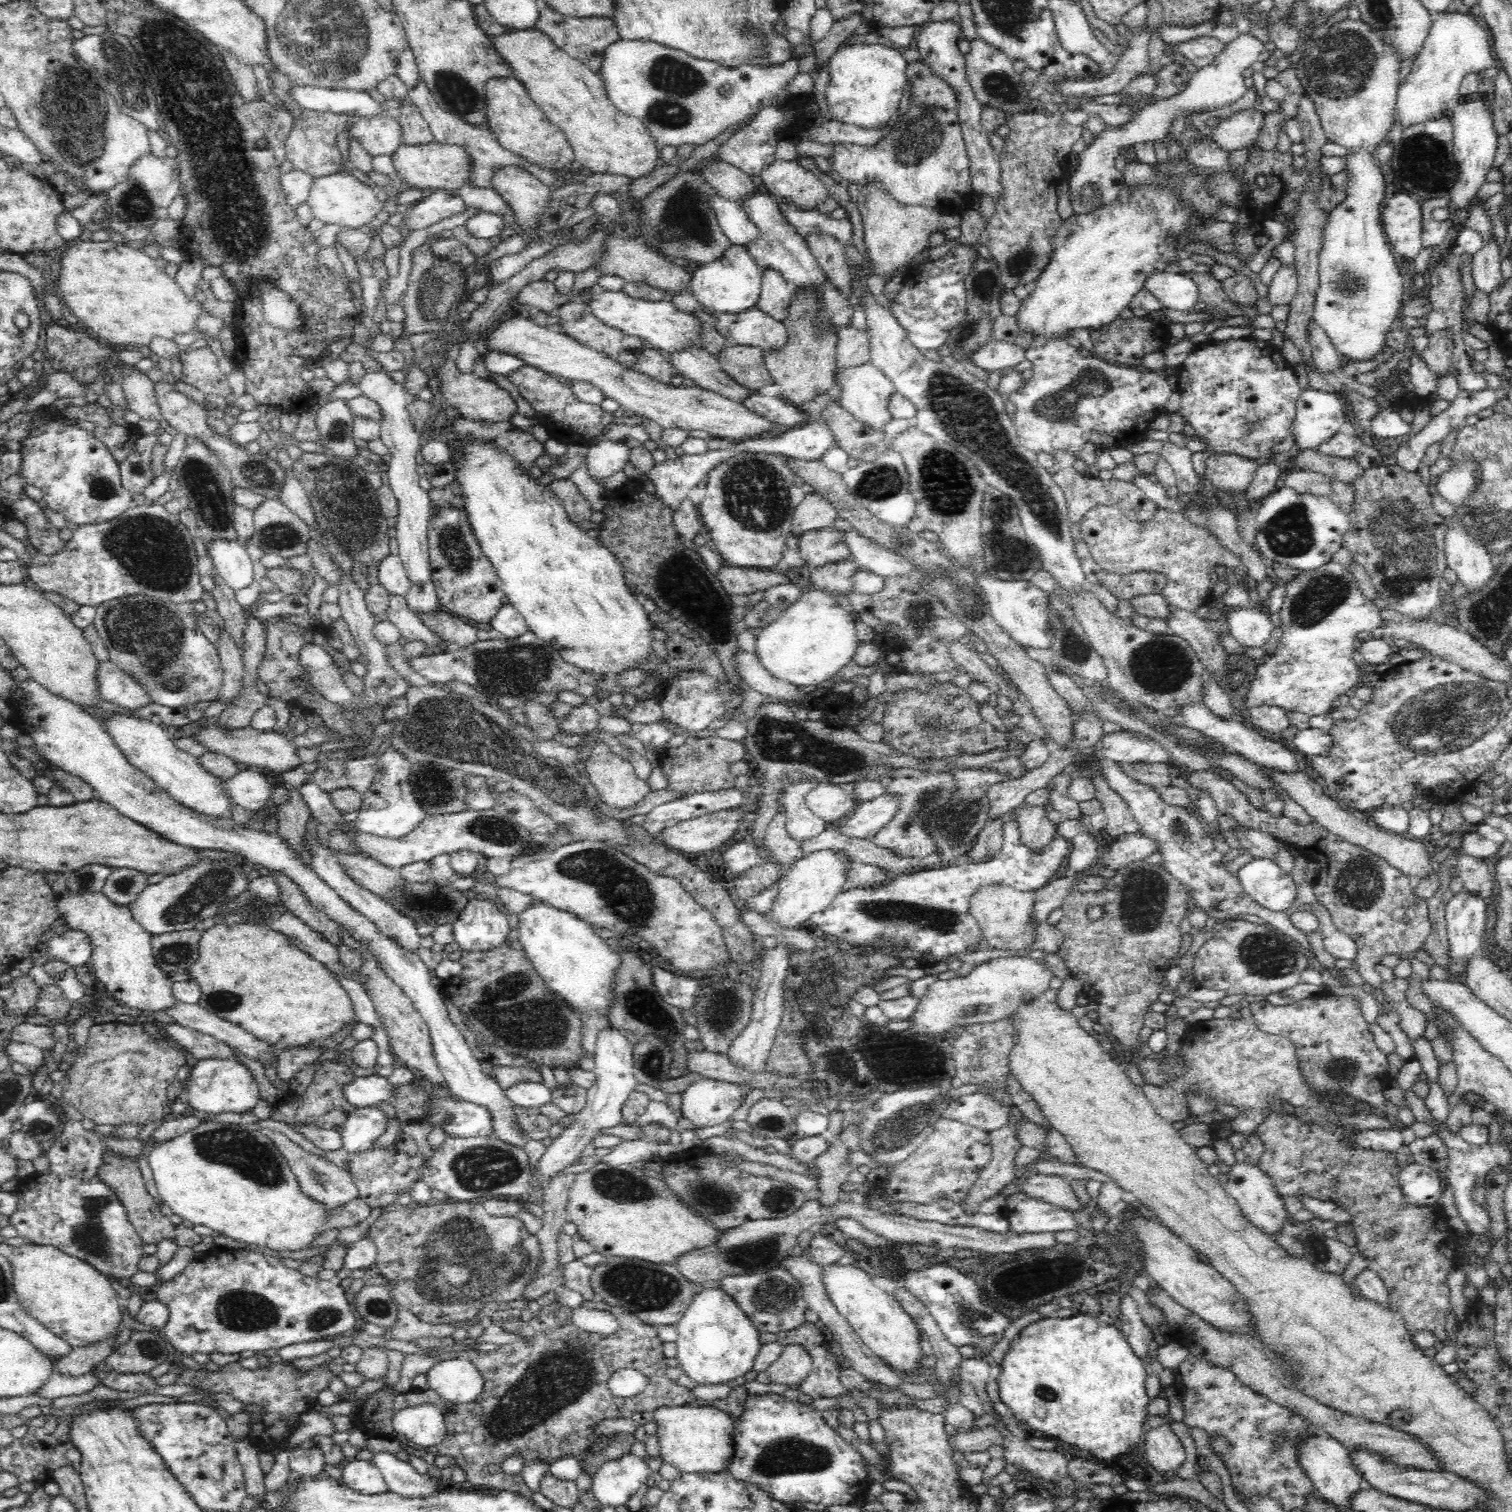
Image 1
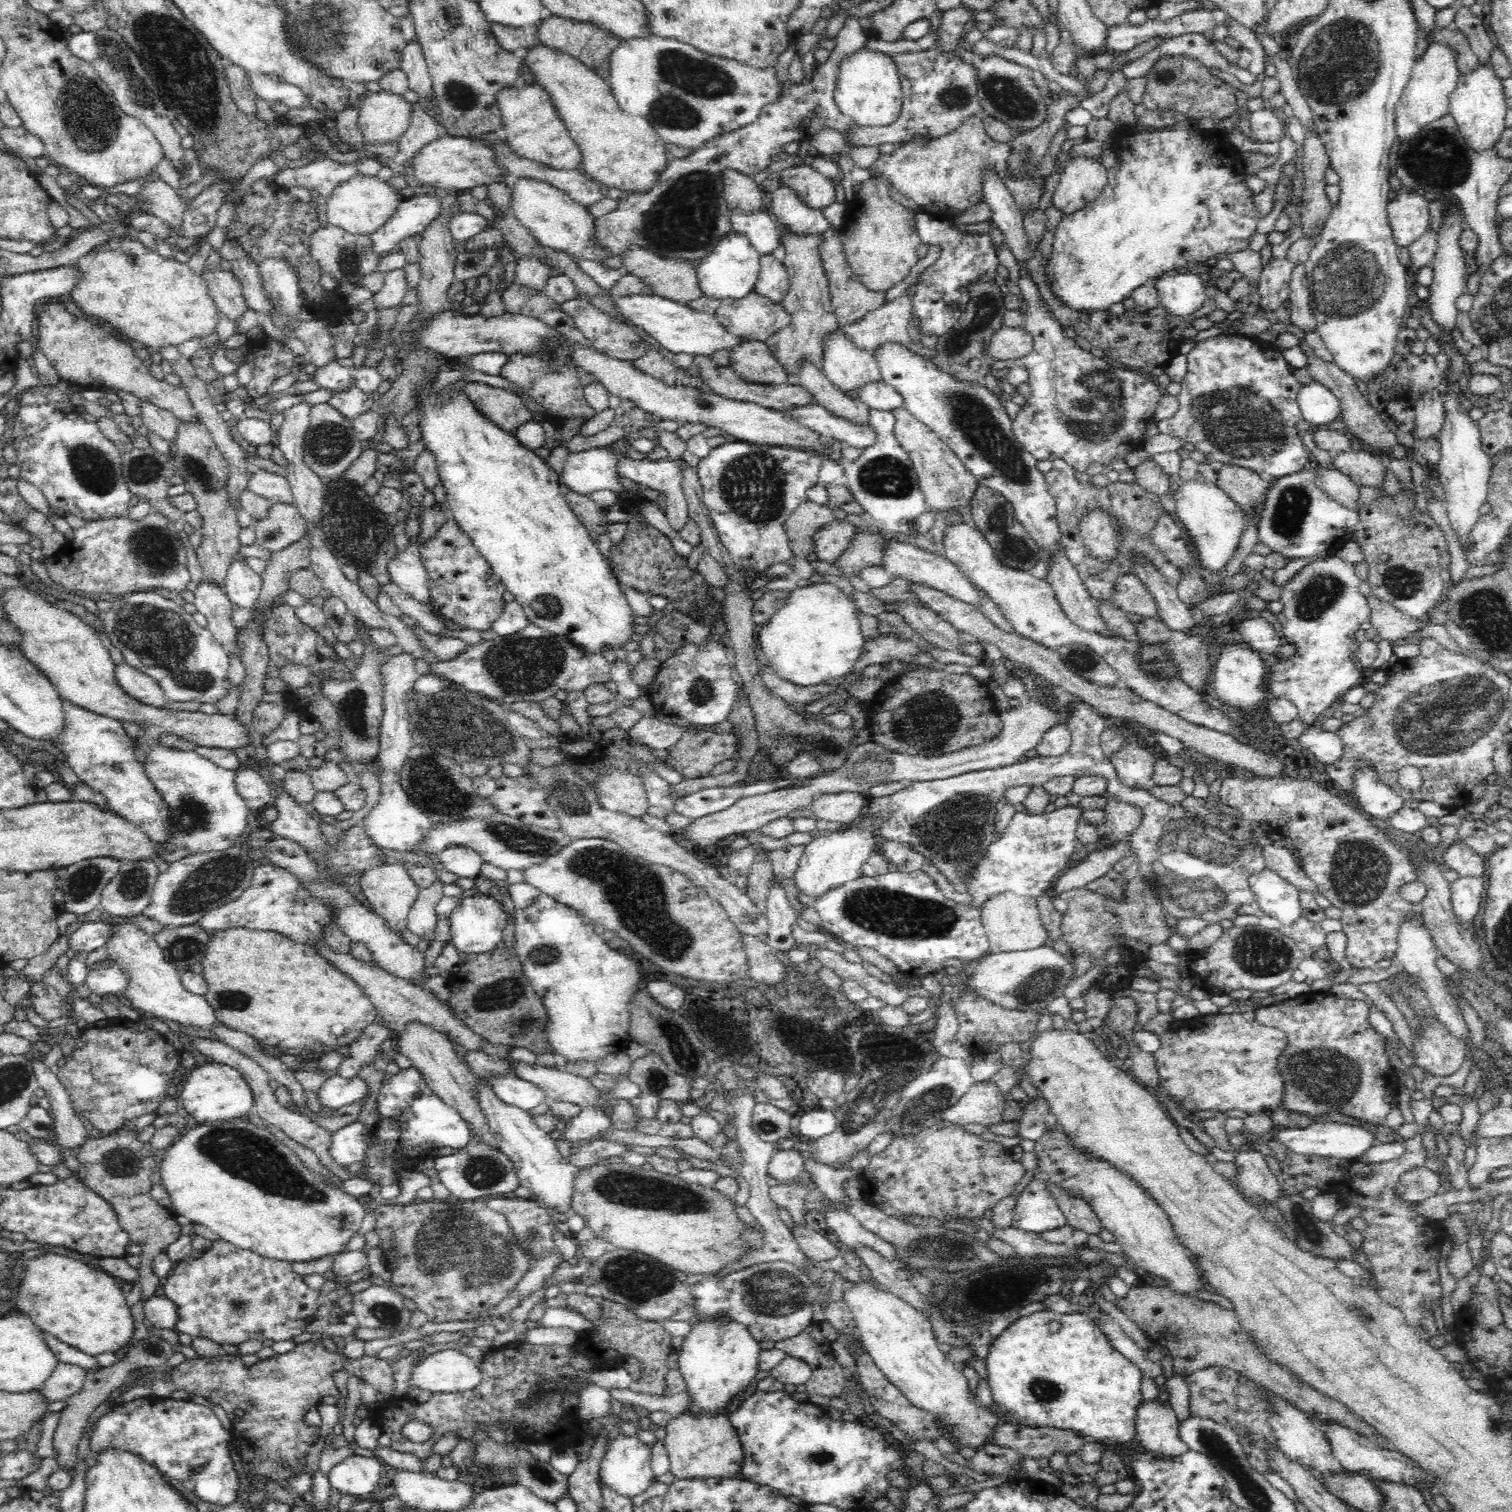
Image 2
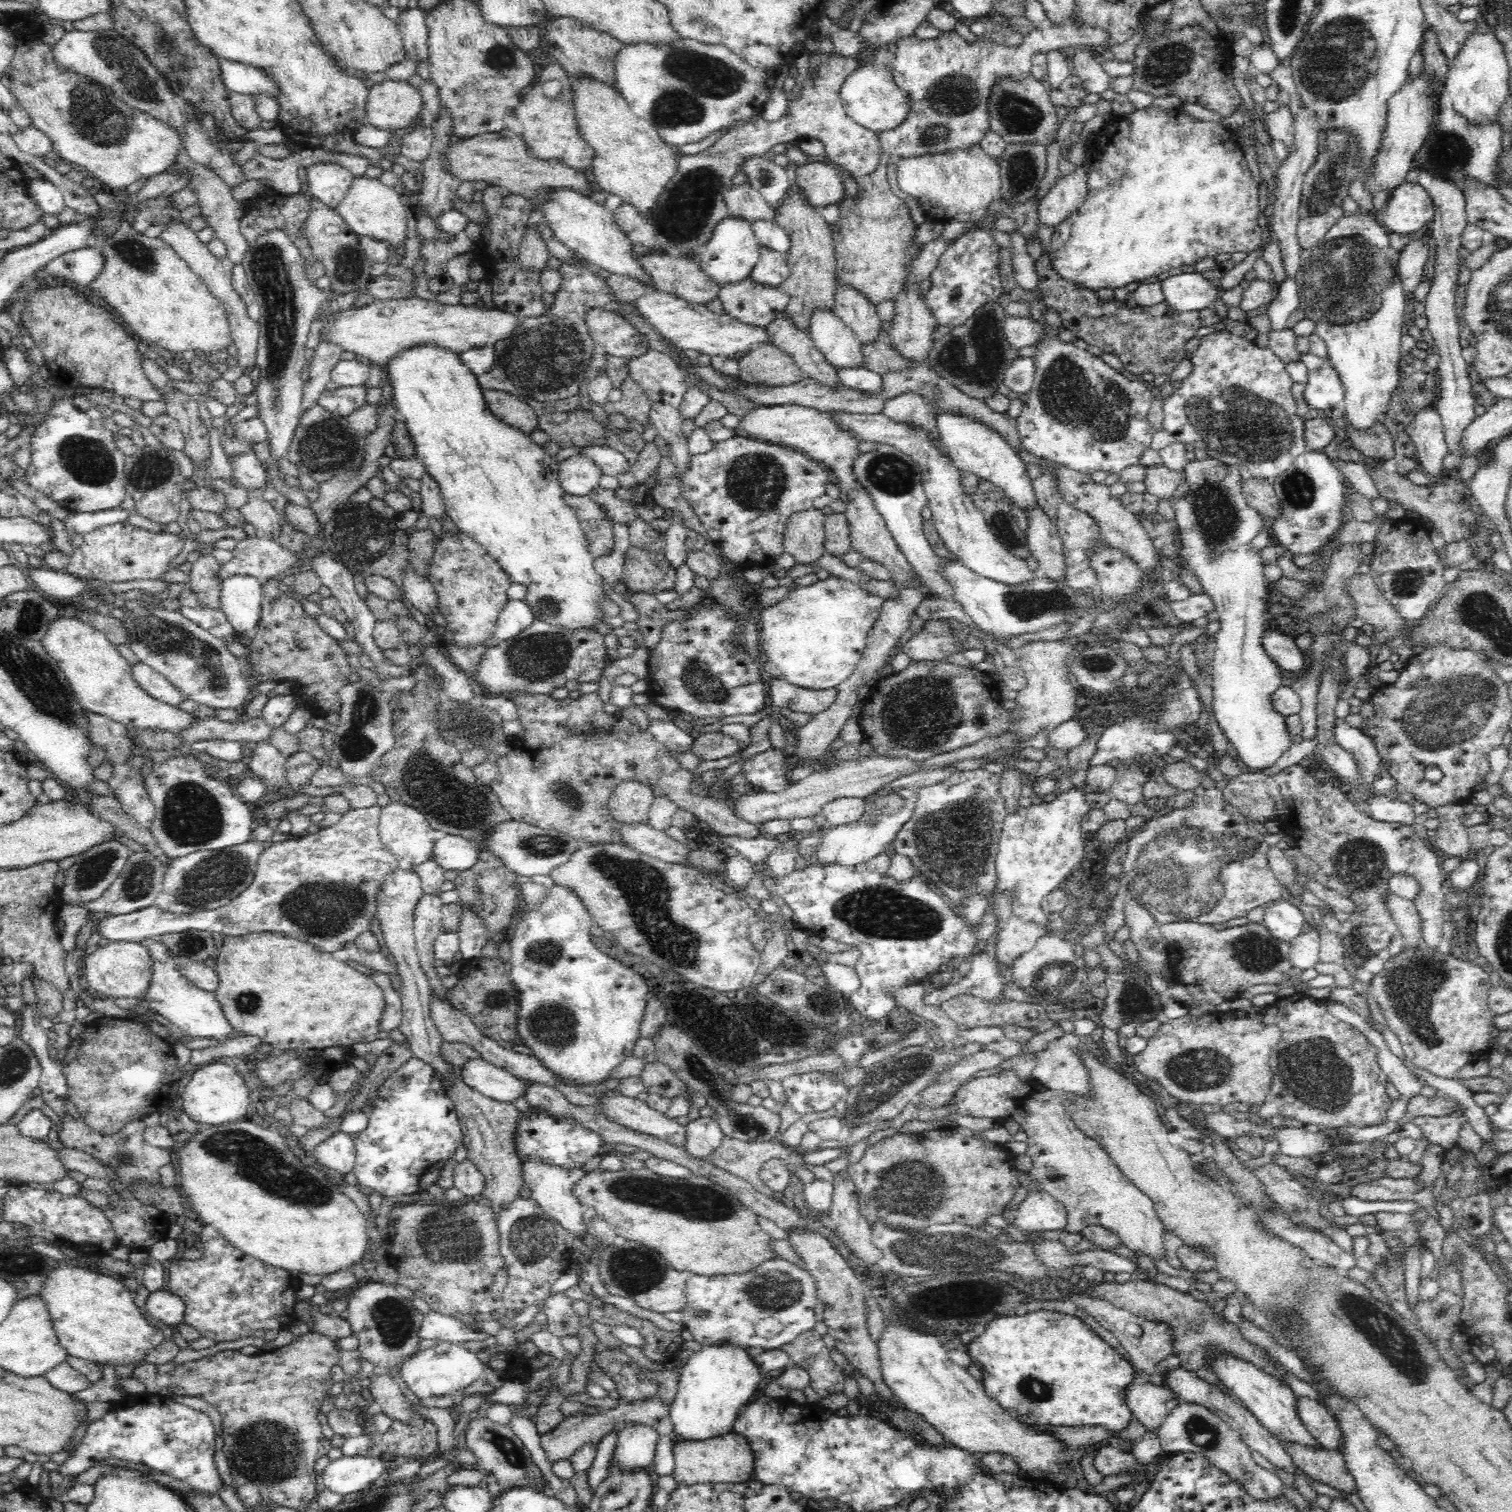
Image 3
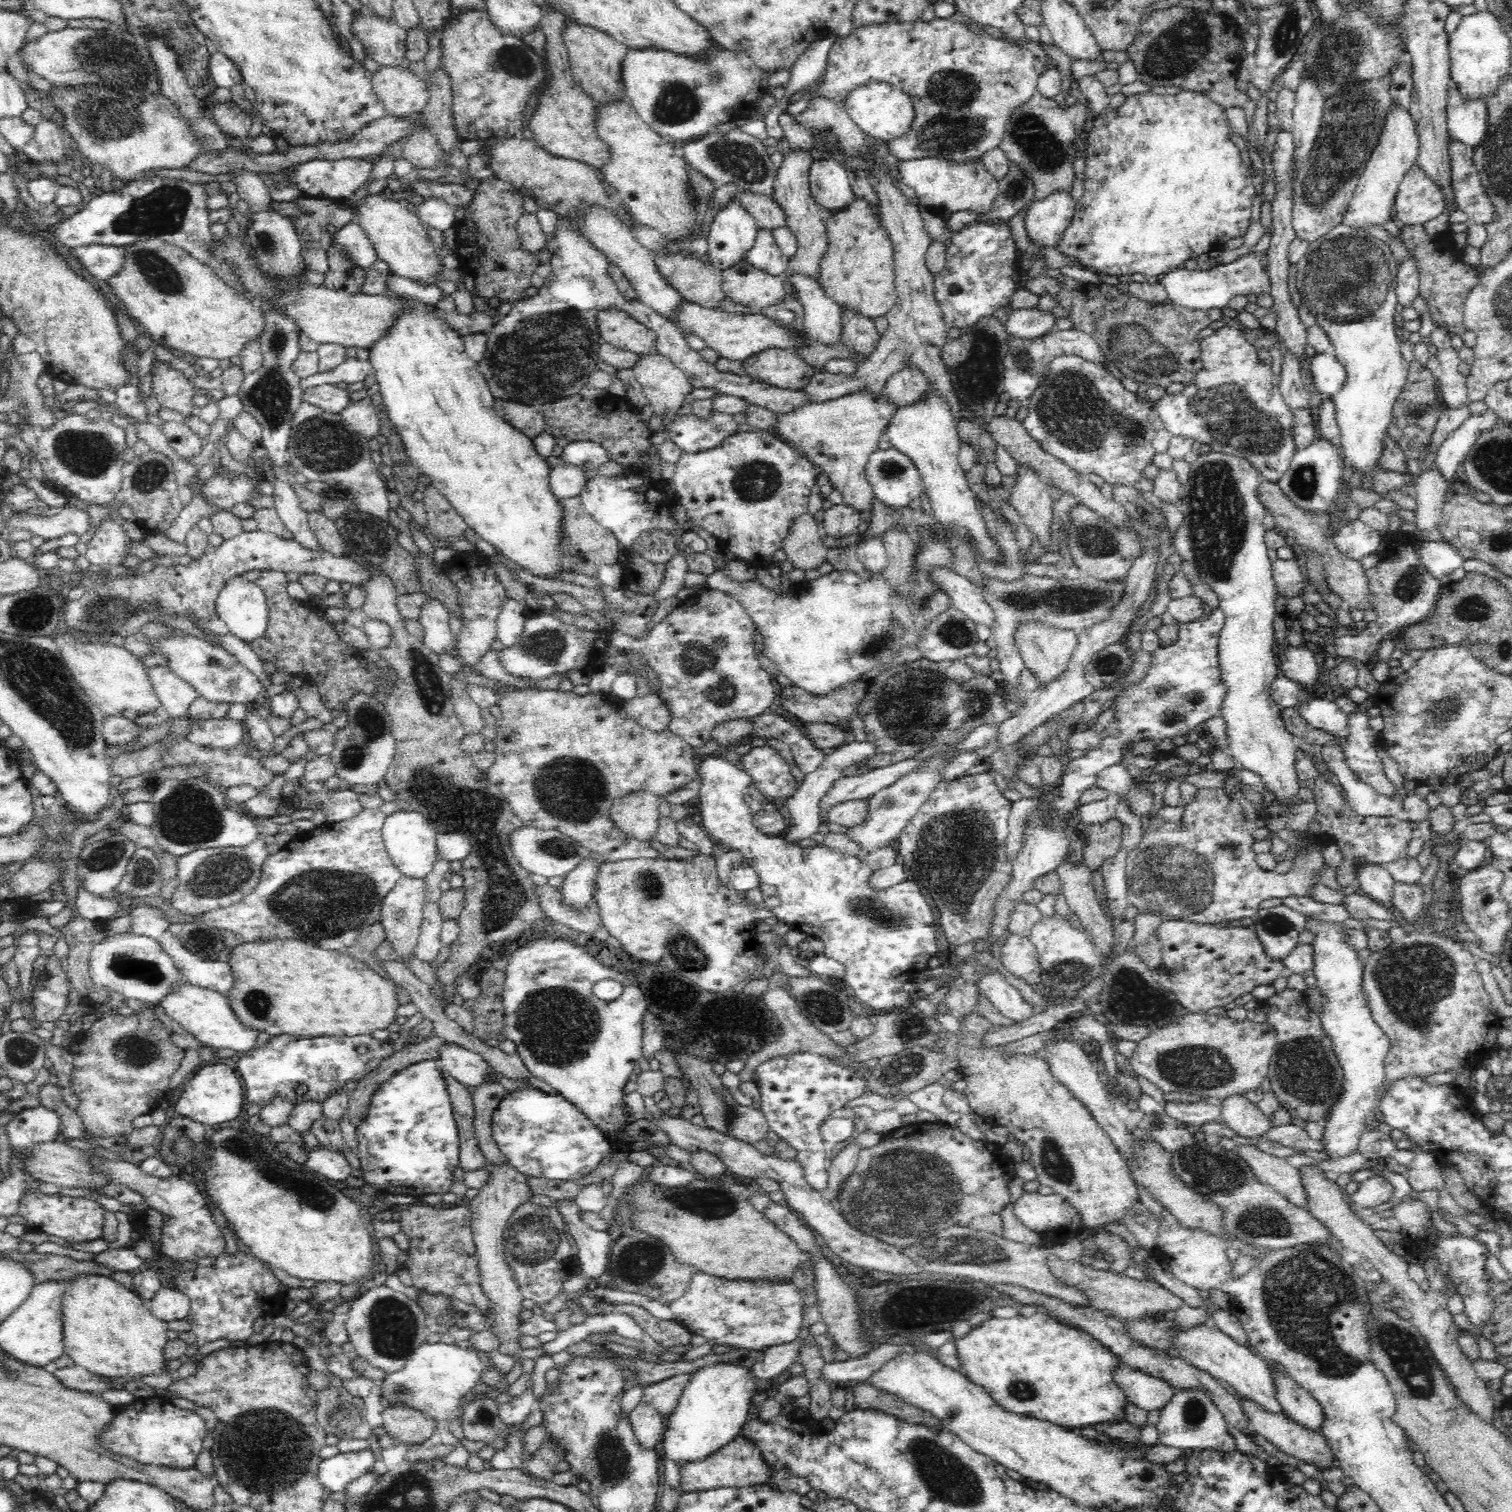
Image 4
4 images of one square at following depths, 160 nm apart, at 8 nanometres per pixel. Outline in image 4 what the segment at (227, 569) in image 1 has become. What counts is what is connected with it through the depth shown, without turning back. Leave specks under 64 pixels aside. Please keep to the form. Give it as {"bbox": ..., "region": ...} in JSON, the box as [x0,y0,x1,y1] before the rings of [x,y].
{"bbox":[215,577,269,642],"region":[[[234,577],[221,588],[215,604],[215,612],[226,623],[230,633],[244,642],[252,642],[260,638],[267,630],[267,619],[269,612],[267,600],[262,588],[242,577]]]}

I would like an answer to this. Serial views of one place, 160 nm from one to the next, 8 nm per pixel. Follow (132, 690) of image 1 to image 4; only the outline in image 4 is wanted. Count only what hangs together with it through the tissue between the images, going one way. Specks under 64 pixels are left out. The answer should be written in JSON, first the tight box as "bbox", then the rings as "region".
{"bbox":[146,666,199,719],"region":[[[166,666],[148,667],[146,671],[158,698],[169,711],[169,716],[174,719],[186,715],[188,706],[199,697],[198,693]]]}

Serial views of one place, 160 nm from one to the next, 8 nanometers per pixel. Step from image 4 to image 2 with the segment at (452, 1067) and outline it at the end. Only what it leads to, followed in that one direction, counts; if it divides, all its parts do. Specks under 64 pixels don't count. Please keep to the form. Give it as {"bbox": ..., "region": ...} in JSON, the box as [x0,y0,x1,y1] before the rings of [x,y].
{"bbox":[481,1075,550,1111],"region":[[[516,1075],[481,1077],[481,1082],[489,1084],[493,1088],[494,1094],[506,1104],[525,1111],[550,1102],[541,1088]]]}

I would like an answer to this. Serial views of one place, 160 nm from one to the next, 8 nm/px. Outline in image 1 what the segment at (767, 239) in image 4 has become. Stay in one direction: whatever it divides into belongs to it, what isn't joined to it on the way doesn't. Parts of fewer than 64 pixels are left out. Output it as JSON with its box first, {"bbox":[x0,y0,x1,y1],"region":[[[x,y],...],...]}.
{"bbox":[757,269,795,322],"region":[[[764,269],[761,280],[761,296],[757,305],[773,320],[784,322],[792,304],[795,289],[787,284],[782,274],[774,269]]]}

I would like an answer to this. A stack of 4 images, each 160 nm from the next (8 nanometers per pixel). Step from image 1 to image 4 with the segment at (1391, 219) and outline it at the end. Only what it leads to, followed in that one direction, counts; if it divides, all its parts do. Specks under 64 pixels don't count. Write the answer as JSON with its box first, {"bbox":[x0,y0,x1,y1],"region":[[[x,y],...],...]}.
{"bbox":[1393,163,1446,226],"region":[[[1418,163],[1413,165],[1395,195],[1393,216],[1400,226],[1423,225],[1440,216],[1446,206],[1442,187],[1427,178]]]}

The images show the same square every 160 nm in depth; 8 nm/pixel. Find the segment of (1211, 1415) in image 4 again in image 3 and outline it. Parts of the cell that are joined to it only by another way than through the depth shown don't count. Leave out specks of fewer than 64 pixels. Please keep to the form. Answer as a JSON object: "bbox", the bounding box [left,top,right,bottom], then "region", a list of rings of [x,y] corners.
{"bbox":[1158,1400,1284,1501],"region":[[[1180,1400],[1178,1406],[1161,1424],[1158,1437],[1162,1452],[1197,1452],[1206,1456],[1219,1470],[1224,1470],[1233,1482],[1240,1482],[1256,1501],[1283,1495],[1284,1484],[1277,1474],[1256,1464],[1252,1459],[1251,1448],[1242,1440],[1239,1433],[1233,1431],[1222,1418],[1200,1404]]]}

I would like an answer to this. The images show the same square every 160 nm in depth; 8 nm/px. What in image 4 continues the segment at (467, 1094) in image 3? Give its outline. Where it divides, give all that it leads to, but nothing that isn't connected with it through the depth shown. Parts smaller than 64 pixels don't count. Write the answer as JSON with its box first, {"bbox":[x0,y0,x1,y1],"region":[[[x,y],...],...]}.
{"bbox":[466,1159,534,1356],"region":[[[488,1159],[482,1165],[482,1169],[487,1172],[487,1182],[479,1189],[477,1196],[468,1200],[466,1204],[472,1210],[473,1241],[477,1250],[481,1287],[491,1302],[489,1315],[486,1317],[490,1320],[490,1326],[496,1331],[495,1335],[500,1340],[500,1353],[514,1356],[521,1349],[519,1340],[523,1335],[519,1327],[522,1321],[518,1316],[524,1309],[522,1307],[524,1297],[520,1293],[518,1281],[514,1279],[514,1270],[506,1263],[503,1232],[512,1213],[521,1204],[530,1201],[534,1194],[528,1185],[528,1177],[510,1166],[507,1159],[498,1163]]]}

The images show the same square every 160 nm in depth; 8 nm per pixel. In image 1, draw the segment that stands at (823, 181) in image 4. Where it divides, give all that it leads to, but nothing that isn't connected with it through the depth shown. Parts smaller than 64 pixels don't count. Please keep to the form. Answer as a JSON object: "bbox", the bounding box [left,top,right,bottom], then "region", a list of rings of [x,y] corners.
{"bbox":[760,159,829,210],"region":[[[775,159],[768,165],[760,176],[768,193],[781,202],[808,210],[820,206],[829,197],[824,182],[814,172],[802,168],[798,160]]]}

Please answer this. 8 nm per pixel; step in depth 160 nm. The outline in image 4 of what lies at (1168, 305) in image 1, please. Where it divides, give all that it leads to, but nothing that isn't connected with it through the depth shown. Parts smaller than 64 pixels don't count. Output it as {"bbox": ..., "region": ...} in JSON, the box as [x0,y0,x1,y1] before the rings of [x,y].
{"bbox":[1159,252,1271,311],"region":[[[1251,252],[1240,256],[1232,263],[1216,265],[1209,271],[1190,271],[1178,267],[1159,277],[1165,286],[1169,302],[1196,311],[1206,311],[1209,308],[1222,309],[1234,296],[1268,294],[1271,292],[1269,278],[1266,252]]]}

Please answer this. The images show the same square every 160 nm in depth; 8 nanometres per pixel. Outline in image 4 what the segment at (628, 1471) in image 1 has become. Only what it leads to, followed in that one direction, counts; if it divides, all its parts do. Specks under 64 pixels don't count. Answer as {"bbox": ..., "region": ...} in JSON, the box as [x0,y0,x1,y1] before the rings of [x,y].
{"bbox":[629,1404,666,1450],"region":[[[638,1404],[629,1414],[635,1444],[643,1450],[654,1449],[666,1429],[666,1420],[649,1404]]]}

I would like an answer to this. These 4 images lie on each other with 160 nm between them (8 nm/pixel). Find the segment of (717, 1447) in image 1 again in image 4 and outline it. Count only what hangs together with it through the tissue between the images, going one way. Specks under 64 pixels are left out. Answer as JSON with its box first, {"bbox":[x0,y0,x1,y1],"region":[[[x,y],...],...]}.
{"bbox":[680,1434,771,1492],"region":[[[742,1434],[731,1439],[726,1446],[719,1447],[718,1450],[712,1451],[703,1458],[686,1461],[680,1464],[682,1492],[714,1490],[718,1487],[759,1486],[762,1483],[768,1484],[771,1476],[758,1447]]]}

